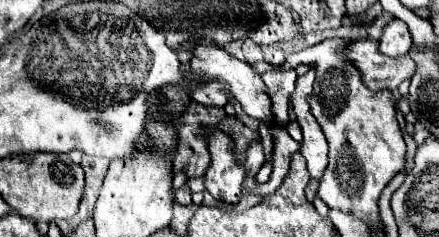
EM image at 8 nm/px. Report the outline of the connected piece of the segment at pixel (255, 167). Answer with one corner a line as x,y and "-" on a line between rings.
251,141
247,151
245,151
245,169
247,175
255,177
255,173
261,169
261,165
265,163
265,151
263,151
263,143
261,141

